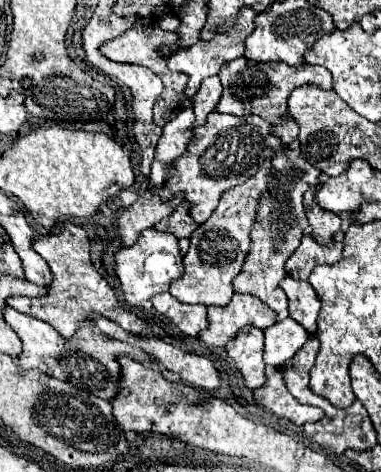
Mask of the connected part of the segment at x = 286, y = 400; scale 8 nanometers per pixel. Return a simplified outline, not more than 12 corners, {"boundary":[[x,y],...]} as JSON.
{"boundary":[[265,368],[267,382],[253,392],[255,402],[303,426],[323,418],[321,408],[299,404],[279,370]]}

